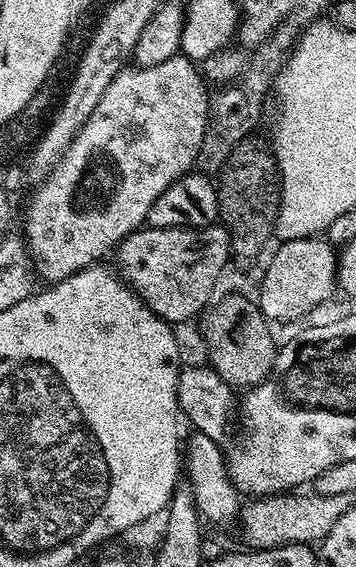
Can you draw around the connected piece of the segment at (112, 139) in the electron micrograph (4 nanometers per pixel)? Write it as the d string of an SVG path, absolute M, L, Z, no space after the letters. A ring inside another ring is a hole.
M182 53L174 55L169 61L161 61L159 65L153 65L152 67L124 66L123 70L117 73L117 77L113 77L113 81L109 85L109 89L105 89L97 109L93 109L89 119L81 125L81 129L68 145L67 152L47 172L45 178L40 182L44 183L36 189L35 196L32 197L31 204L27 207L25 242L34 270L40 280L48 279L46 282L51 285L60 283L65 277L69 277L81 269L92 266L96 261L102 260L99 259L102 255L107 255L110 251L112 254L123 238L132 235L134 231L140 230L146 224L147 214L153 205L153 201L157 201L157 197L161 197L161 193L165 193L165 189L169 189L169 185L173 185L173 181L177 181L183 175L188 174L196 166L208 121L209 93L207 95L207 90L209 90L209 87L201 74L200 68Z

